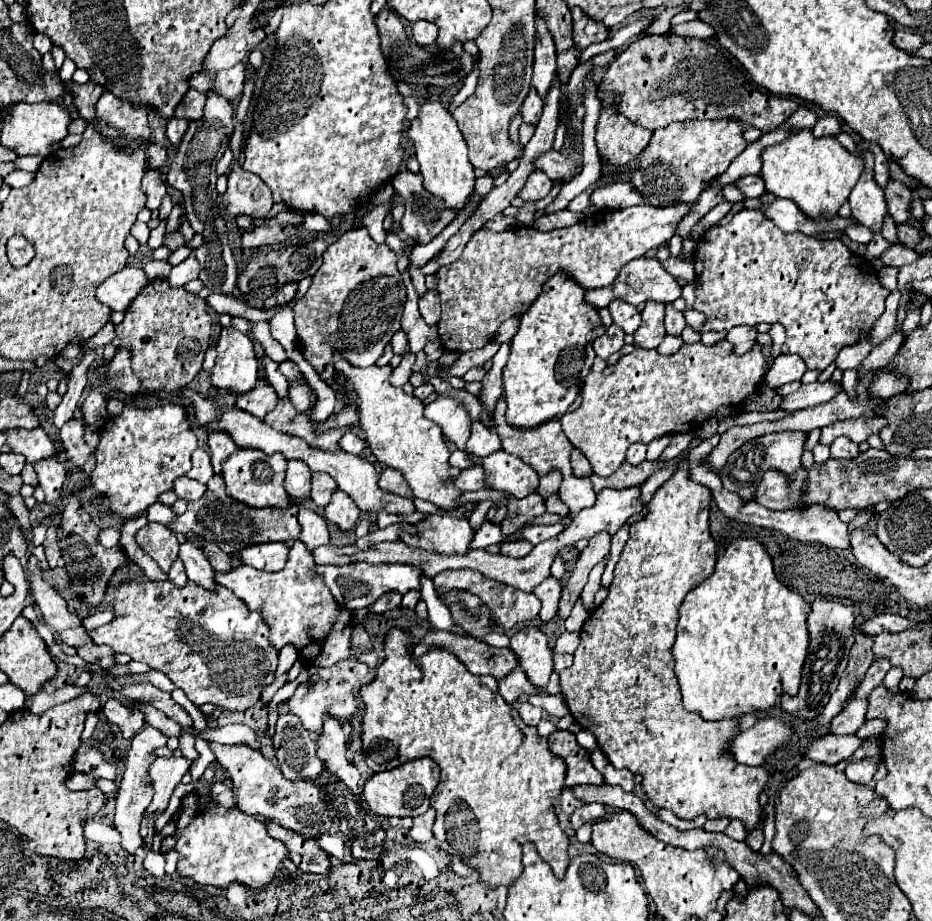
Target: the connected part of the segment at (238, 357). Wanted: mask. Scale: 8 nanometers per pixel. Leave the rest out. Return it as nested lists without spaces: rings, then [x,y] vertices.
[[[233,327],[221,329],[217,341],[217,361],[209,373],[211,387],[243,395],[251,391],[257,381],[257,359],[249,337]]]

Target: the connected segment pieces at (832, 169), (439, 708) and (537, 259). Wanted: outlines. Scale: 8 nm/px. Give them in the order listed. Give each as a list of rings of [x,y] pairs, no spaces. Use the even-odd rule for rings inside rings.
[[[799,131],[787,137],[783,143],[767,147],[761,159],[761,177],[767,191],[775,197],[787,197],[795,201],[797,207],[811,219],[837,217],[841,205],[847,201],[865,167],[863,159],[841,147],[835,137],[817,139],[811,131]]]
[[[391,629],[385,639],[385,661],[377,669],[377,679],[361,687],[359,695],[365,701],[363,753],[369,767],[371,759],[383,759],[385,747],[395,747],[391,755],[385,755],[385,771],[419,757],[431,757],[441,767],[439,791],[431,797],[431,807],[437,811],[433,835],[439,841],[439,849],[461,857],[479,873],[479,881],[485,875],[483,883],[491,889],[499,885],[507,887],[519,879],[523,873],[521,849],[529,842],[535,845],[537,853],[550,864],[557,877],[565,875],[569,837],[559,827],[553,809],[553,799],[559,797],[565,787],[565,763],[549,751],[547,739],[541,743],[537,729],[525,725],[517,709],[499,695],[495,677],[471,675],[455,655],[439,647],[413,661],[409,635],[403,629]],[[467,813],[473,817],[465,817],[461,825],[463,831],[455,831],[457,825],[451,815]]]
[[[693,203],[671,207],[639,205],[619,211],[599,211],[573,227],[553,229],[549,233],[523,225],[503,233],[487,229],[477,231],[469,239],[463,255],[455,263],[441,267],[437,273],[437,289],[443,307],[437,329],[443,347],[457,353],[485,347],[505,319],[525,313],[531,307],[541,295],[543,283],[557,271],[563,271],[587,291],[611,285],[623,265],[643,257],[649,249],[667,243],[691,205]]]

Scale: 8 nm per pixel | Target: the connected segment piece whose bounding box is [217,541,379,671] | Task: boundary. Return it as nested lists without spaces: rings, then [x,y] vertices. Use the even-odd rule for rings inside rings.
[[[295,541],[281,571],[268,572],[242,565],[231,573],[217,573],[217,583],[229,587],[247,603],[249,609],[257,609],[263,615],[271,629],[269,643],[277,651],[285,645],[293,645],[299,653],[299,659],[305,663],[313,663],[317,657],[329,657],[329,661],[323,661],[321,667],[333,667],[343,659],[357,659],[369,665],[369,671],[373,671],[379,665],[379,659],[371,647],[351,651],[351,635],[355,627],[353,613],[333,599],[329,587],[323,583],[323,577],[315,575],[313,569],[315,561],[311,551],[307,551],[301,541]]]

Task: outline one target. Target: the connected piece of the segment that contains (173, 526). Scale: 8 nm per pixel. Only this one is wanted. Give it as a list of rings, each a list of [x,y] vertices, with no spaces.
[[[215,475],[209,483],[207,483],[207,491],[199,501],[193,501],[187,505],[187,511],[183,515],[179,515],[175,521],[171,521],[167,527],[173,533],[195,533],[207,541],[217,543],[225,553],[237,553],[243,547],[249,545],[257,545],[257,543],[271,543],[271,541],[289,541],[289,539],[297,539],[301,533],[301,527],[297,523],[297,509],[299,503],[293,503],[287,511],[271,511],[269,507],[265,509],[251,509],[245,507],[243,503],[231,499],[225,493],[223,487],[223,479],[219,475]]]

